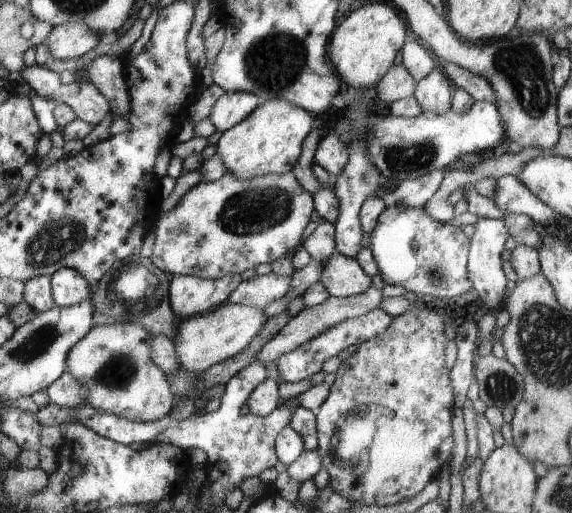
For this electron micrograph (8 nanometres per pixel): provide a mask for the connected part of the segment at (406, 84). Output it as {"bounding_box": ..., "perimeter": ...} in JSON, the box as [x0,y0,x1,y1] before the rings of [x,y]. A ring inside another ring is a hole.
{"bounding_box":[375,64,418,106],"perimeter":[[[401,64],[394,65],[375,88],[378,97],[390,106],[400,99],[414,96],[418,83],[414,75]]]}

